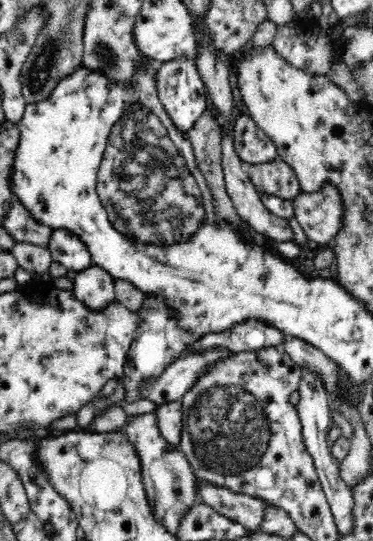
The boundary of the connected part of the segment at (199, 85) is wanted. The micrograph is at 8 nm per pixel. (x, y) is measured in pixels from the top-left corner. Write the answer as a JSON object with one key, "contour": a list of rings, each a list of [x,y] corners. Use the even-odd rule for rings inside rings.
{"contour":[[[180,59],[180,61],[170,61],[170,63],[159,63],[158,69],[158,95],[163,105],[164,111],[174,129],[182,135],[188,136],[188,131],[194,127],[194,124],[202,115],[204,115],[209,103],[207,99],[206,88],[197,65],[189,59]]]}

